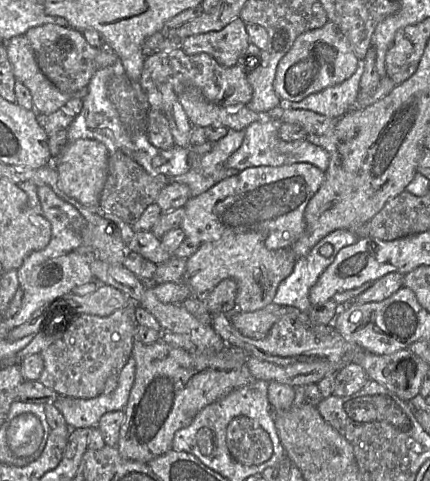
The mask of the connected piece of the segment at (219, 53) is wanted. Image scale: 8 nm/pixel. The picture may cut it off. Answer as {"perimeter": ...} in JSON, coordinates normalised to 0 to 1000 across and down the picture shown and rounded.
{"perimeter":[[[553,33],[509,64],[435,77],[421,98],[433,114],[477,110],[516,137],[540,139],[581,94],[572,50]]]}

